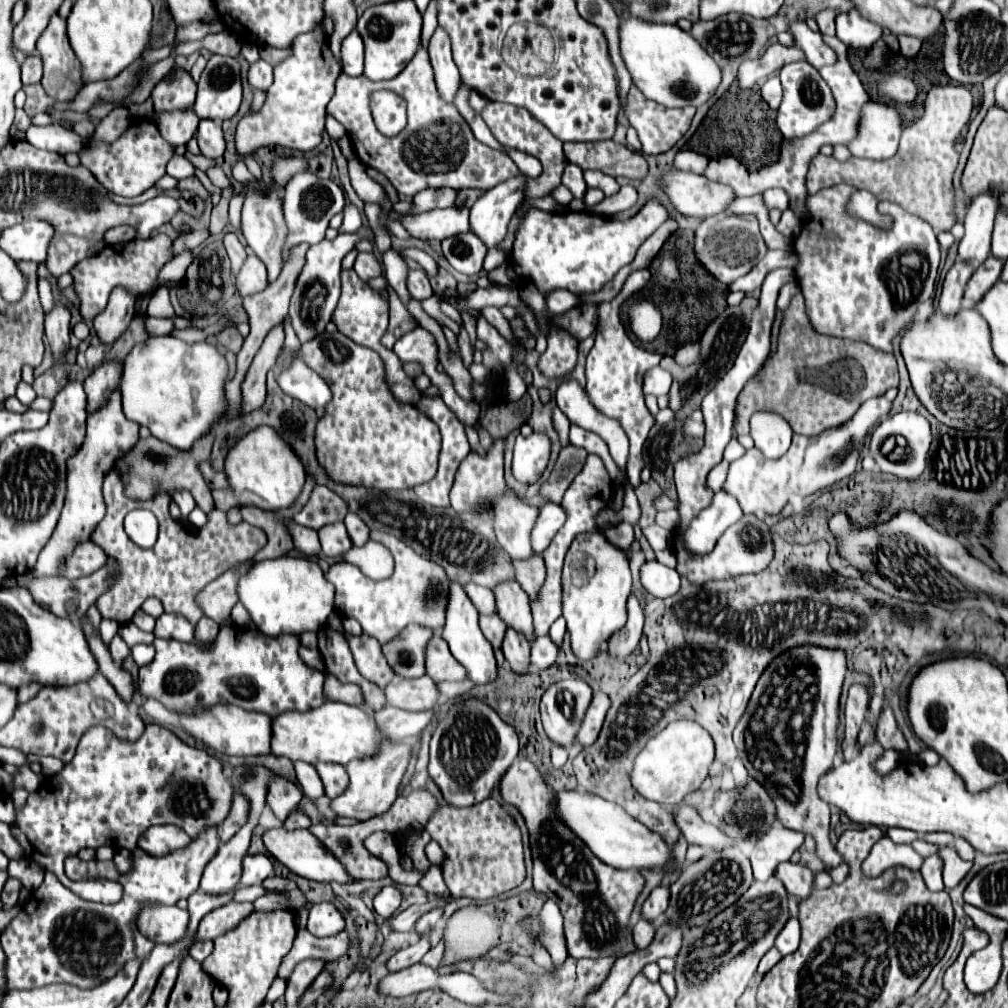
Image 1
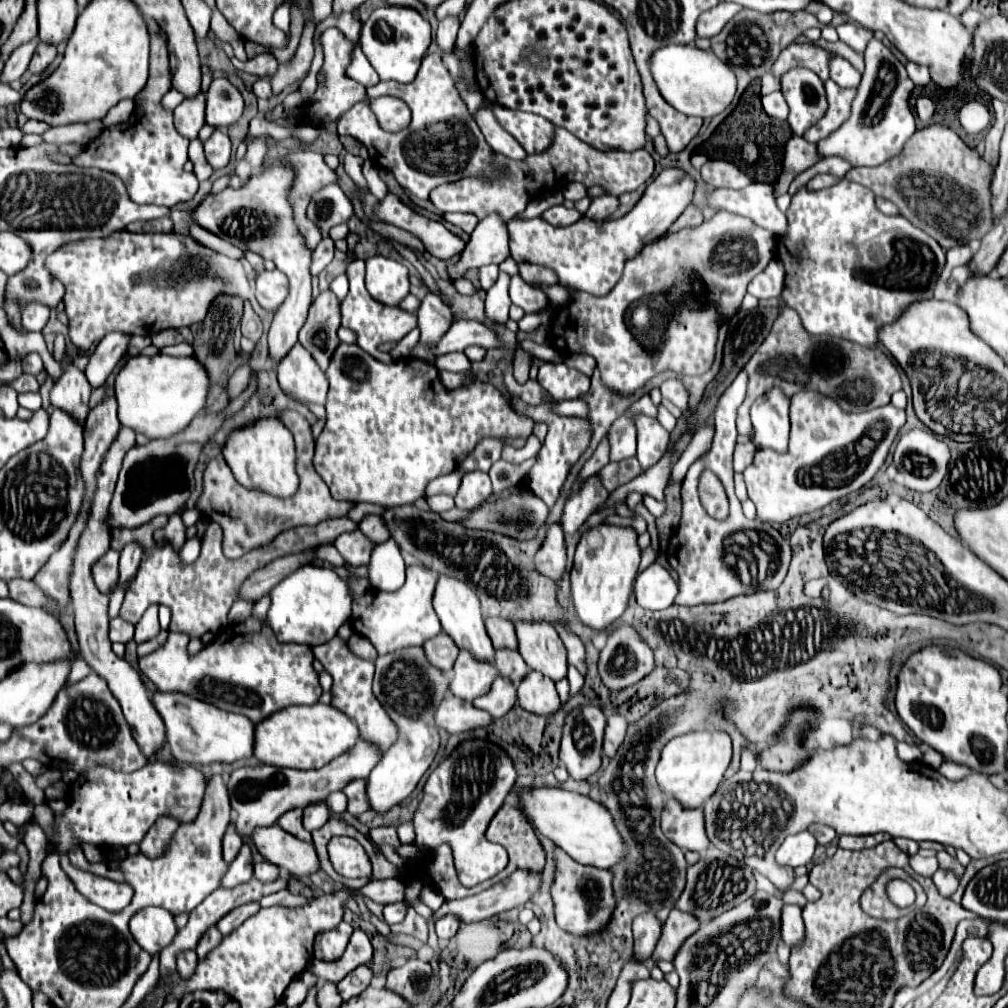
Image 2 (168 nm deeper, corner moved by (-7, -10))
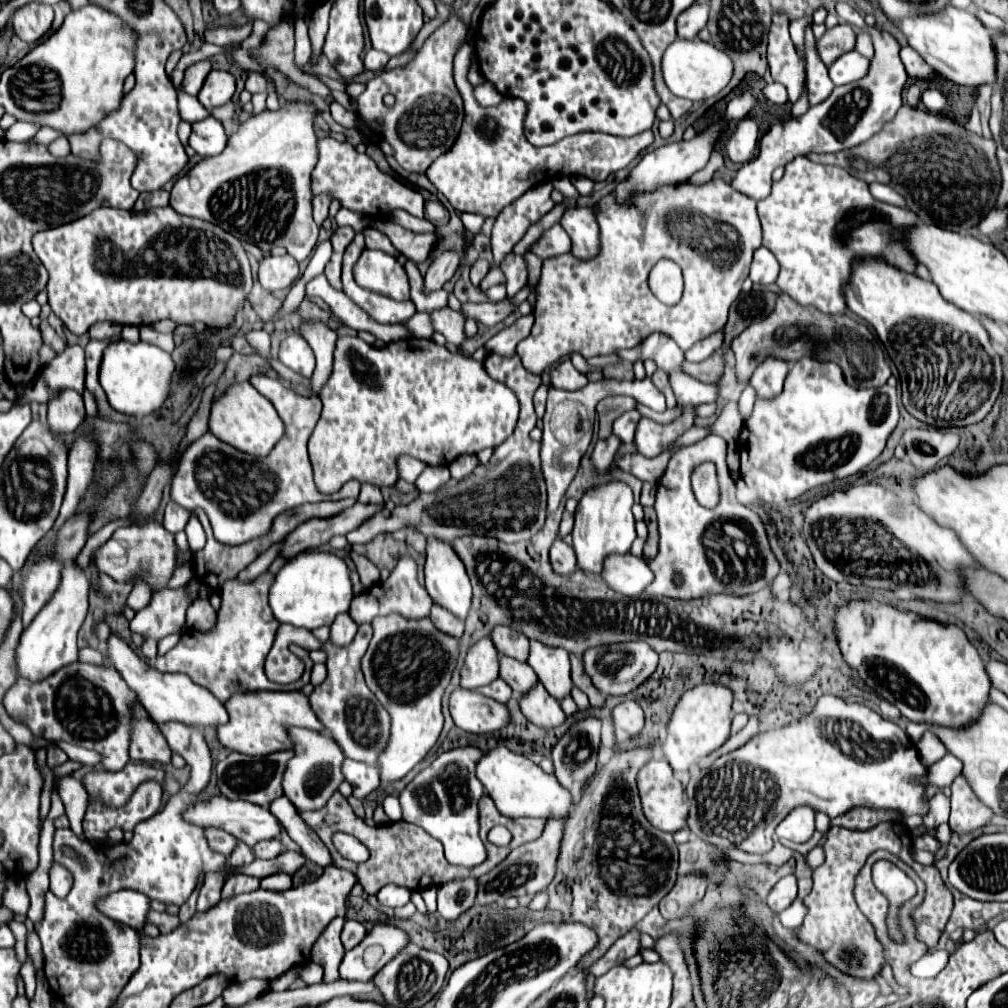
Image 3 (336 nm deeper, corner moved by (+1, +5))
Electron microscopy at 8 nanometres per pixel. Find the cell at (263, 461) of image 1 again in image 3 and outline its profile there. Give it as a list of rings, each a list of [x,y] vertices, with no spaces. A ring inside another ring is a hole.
[[[245,380],[243,384],[233,384],[231,388],[227,388],[227,394],[213,402],[209,430],[219,440],[235,446],[241,452],[267,456],[277,440],[283,436],[283,422],[273,404]]]

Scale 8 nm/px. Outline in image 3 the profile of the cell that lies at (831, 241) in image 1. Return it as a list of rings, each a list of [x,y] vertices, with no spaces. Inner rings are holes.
[[[797,156],[785,166],[783,178],[773,182],[771,194],[757,202],[757,212],[761,214],[763,224],[763,246],[771,250],[777,262],[781,264],[777,286],[803,306],[815,306],[827,314],[843,314],[847,304],[841,294],[841,288],[851,278],[851,264],[855,258],[881,256],[889,264],[895,264],[899,270],[915,272],[915,258],[903,244],[893,244],[889,240],[889,230],[913,226],[917,224],[917,216],[907,208],[875,200],[863,180],[847,174],[839,166],[815,164],[807,156]]]

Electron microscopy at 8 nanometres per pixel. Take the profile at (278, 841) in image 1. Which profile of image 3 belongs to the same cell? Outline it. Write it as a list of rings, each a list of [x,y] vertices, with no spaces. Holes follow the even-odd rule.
[[[223,794],[213,796],[207,802],[191,804],[191,808],[187,808],[187,812],[185,812],[185,820],[191,824],[199,824],[201,828],[209,828],[209,826],[221,828],[221,830],[229,832],[231,836],[235,836],[237,840],[245,842],[247,846],[255,846],[263,838],[279,838],[279,832],[281,832],[277,818],[267,808],[255,806],[245,800],[229,800]]]

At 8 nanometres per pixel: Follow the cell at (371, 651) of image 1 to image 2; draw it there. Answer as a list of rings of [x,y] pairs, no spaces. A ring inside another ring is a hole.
[[[407,647],[395,653],[379,655],[375,659],[373,693],[385,707],[387,715],[399,727],[397,743],[383,755],[367,777],[367,799],[371,811],[377,815],[387,813],[403,799],[407,799],[417,787],[423,773],[429,769],[439,749],[439,731],[433,721],[433,711],[445,697],[449,687],[447,677],[427,663],[421,647]]]

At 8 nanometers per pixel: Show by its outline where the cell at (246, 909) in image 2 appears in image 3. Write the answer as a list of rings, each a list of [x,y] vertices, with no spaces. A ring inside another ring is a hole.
[[[235,874],[235,876],[227,878],[221,896],[223,898],[231,898],[231,896],[237,896],[237,894],[243,894],[243,892],[251,892],[251,890],[257,890],[257,888],[259,888],[259,878],[257,876]]]

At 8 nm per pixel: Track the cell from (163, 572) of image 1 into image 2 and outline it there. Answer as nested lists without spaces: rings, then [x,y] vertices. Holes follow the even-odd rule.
[[[161,515],[161,517],[151,519],[143,527],[135,527],[135,529],[117,527],[111,531],[111,549],[123,551],[123,547],[127,543],[139,543],[143,547],[143,557],[141,557],[137,577],[135,577],[131,589],[125,593],[119,617],[137,625],[137,621],[141,619],[141,615],[145,613],[145,609],[149,605],[155,605],[155,603],[167,605],[171,609],[171,631],[179,631],[189,637],[201,637],[205,631],[217,633],[223,627],[227,627],[227,613],[235,601],[235,587],[239,587],[239,583],[243,579],[247,579],[253,571],[257,571],[259,567],[267,565],[269,561],[273,561],[277,557],[301,553],[303,549],[309,549],[309,547],[313,549],[313,547],[321,547],[321,545],[331,545],[337,535],[357,529],[357,525],[347,517],[327,519],[327,521],[321,521],[319,525],[313,525],[313,527],[303,525],[303,527],[287,529],[287,531],[279,533],[275,537],[275,541],[271,541],[263,547],[257,547],[239,559],[227,559],[223,555],[223,547],[221,547],[223,545],[223,529],[218,523],[211,521],[202,539],[199,559],[193,563],[183,563],[183,561],[179,561],[179,555],[173,549],[169,539],[163,541],[163,547],[157,547],[157,543],[149,537],[149,529],[163,529],[165,525],[167,525],[167,517]]]

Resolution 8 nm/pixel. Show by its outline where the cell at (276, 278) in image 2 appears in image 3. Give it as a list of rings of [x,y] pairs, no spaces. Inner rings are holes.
[[[267,256],[259,266],[259,282],[265,290],[289,288],[299,276],[299,266],[293,256]]]

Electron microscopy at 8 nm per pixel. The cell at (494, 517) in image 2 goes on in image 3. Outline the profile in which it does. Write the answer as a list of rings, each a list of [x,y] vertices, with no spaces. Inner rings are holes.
[[[487,354],[483,366],[491,378],[509,386],[521,402],[521,416],[515,426],[515,432],[501,446],[495,448],[487,464],[479,464],[475,472],[471,472],[471,476],[467,476],[465,480],[451,478],[435,494],[419,494],[407,506],[405,504],[395,506],[393,512],[379,510],[373,518],[369,518],[359,528],[347,534],[351,546],[367,544],[377,534],[395,532],[407,526],[417,528],[425,536],[435,536],[449,542],[459,536],[491,536],[503,540],[505,544],[529,540],[543,528],[547,516],[547,490],[539,462],[541,442],[531,440],[529,436],[529,432],[537,424],[537,416],[533,410],[533,394],[541,386],[541,376],[525,370],[517,354],[513,356]]]

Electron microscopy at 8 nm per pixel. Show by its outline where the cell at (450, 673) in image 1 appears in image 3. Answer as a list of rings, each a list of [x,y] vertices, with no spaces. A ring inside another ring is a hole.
[[[491,638],[479,640],[469,648],[465,666],[461,668],[461,688],[477,690],[499,678],[499,652],[491,644]]]

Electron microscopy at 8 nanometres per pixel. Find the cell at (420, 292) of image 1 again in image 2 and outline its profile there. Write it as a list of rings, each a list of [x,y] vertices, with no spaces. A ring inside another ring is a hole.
[[[427,293],[417,311],[417,323],[421,329],[421,341],[437,343],[445,335],[445,331],[451,327],[453,317],[449,307],[441,301],[441,297]]]

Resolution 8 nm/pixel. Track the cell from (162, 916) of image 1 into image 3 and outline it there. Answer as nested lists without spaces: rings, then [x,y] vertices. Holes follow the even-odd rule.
[[[119,890],[99,898],[97,908],[101,908],[107,918],[139,930],[149,912],[149,898],[137,890]]]

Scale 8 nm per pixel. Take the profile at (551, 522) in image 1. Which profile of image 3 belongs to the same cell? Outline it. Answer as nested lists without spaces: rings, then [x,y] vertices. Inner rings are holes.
[[[611,434],[609,438],[603,438],[603,440],[597,442],[597,446],[593,450],[593,462],[595,462],[597,470],[605,470],[605,468],[611,466],[613,456],[619,450],[619,446],[621,446],[621,440],[615,434]]]

